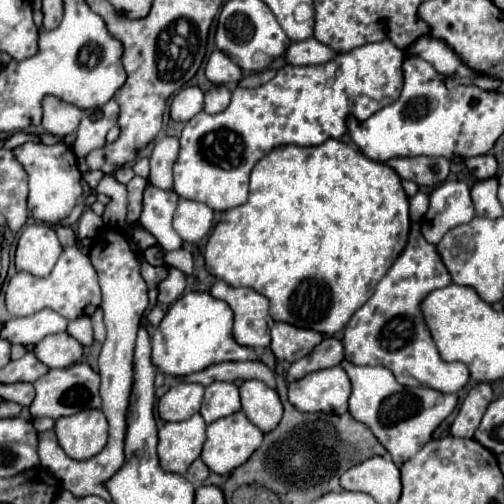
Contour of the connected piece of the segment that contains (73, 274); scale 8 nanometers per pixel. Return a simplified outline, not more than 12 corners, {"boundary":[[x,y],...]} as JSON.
{"boundary":[[67,246],[47,278],[17,272],[11,316],[51,308],[75,320],[101,304],[89,256]]}

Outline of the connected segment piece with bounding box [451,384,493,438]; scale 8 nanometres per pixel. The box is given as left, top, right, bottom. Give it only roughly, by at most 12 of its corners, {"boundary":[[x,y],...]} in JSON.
{"boundary":[[489,384],[473,386],[451,434],[471,438],[491,400]]}

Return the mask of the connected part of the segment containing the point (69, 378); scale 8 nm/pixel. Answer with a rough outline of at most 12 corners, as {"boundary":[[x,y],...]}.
{"boundary":[[89,364],[49,370],[33,382],[31,418],[101,408]]}

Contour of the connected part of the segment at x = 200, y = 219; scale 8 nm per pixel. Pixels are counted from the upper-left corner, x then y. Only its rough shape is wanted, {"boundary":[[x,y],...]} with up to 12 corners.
{"boundary":[[179,200],[173,228],[199,242],[213,224],[207,204]]}

